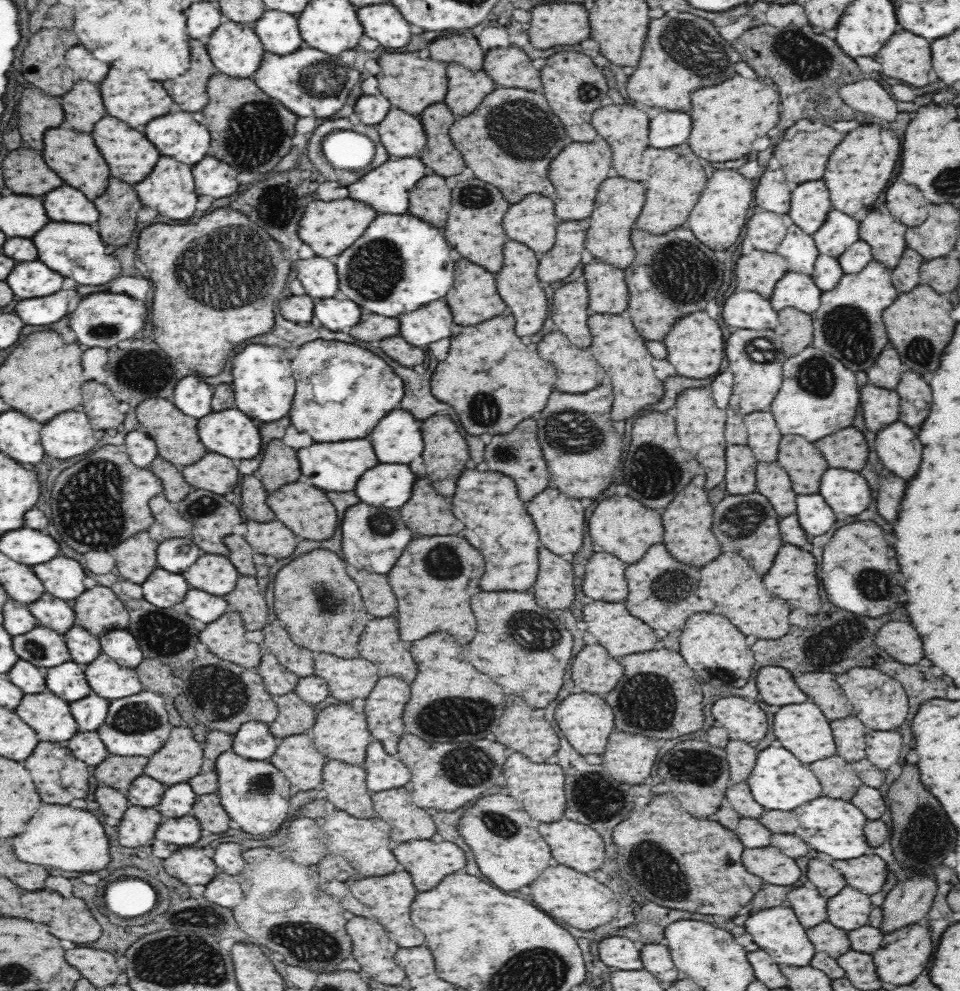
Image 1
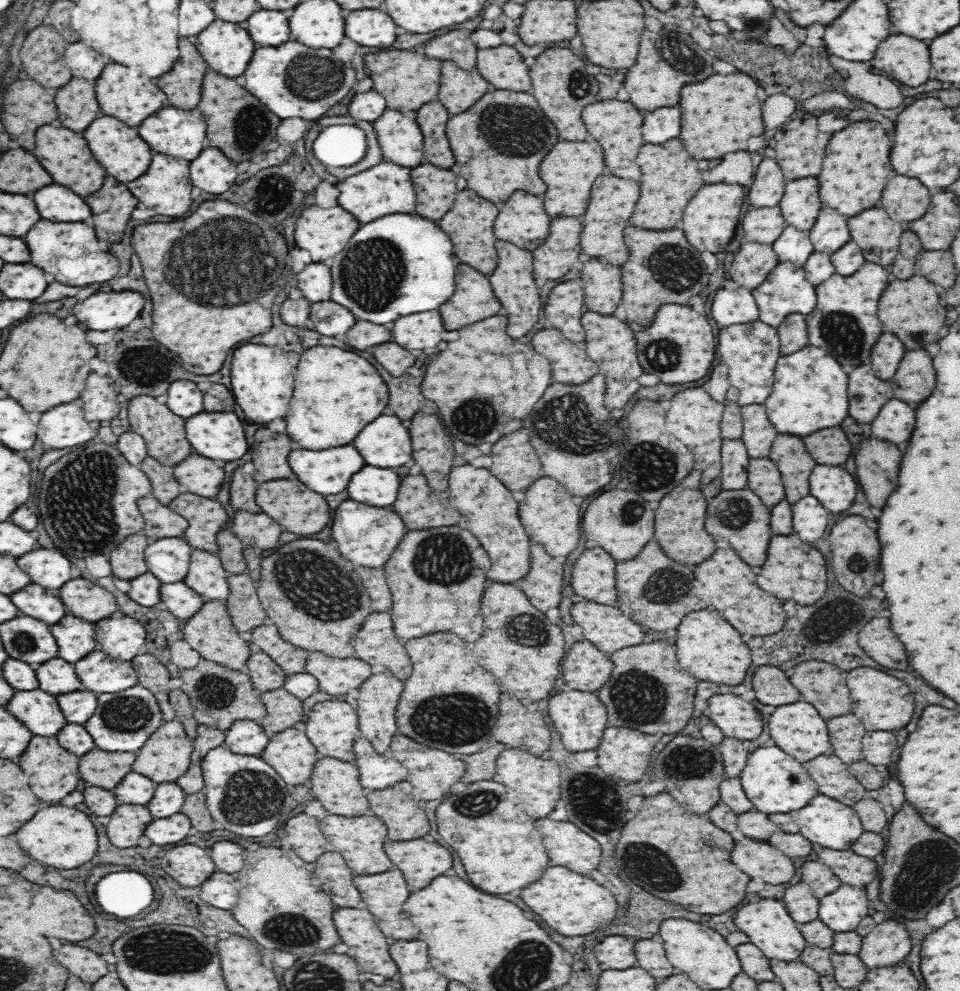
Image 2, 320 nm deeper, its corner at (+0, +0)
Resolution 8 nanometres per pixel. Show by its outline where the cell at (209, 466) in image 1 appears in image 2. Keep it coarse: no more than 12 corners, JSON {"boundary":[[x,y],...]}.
{"boundary":[[192,454],[173,474],[187,493],[216,496],[223,468]]}

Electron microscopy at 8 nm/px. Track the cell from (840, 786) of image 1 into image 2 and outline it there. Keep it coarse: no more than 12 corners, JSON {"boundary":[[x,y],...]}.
{"boundary":[[838,756],[806,762],[819,794],[848,806],[862,800],[862,783]]}

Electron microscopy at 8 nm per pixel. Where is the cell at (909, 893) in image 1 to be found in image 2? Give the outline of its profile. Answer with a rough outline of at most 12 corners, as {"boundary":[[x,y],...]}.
{"boundary":[[888,918],[863,937],[869,970],[898,966],[910,952],[902,922]]}

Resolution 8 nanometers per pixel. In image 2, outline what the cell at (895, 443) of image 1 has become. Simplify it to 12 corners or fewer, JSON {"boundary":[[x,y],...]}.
{"boundary":[[888,399],[870,424],[872,436],[908,442],[914,410]]}

